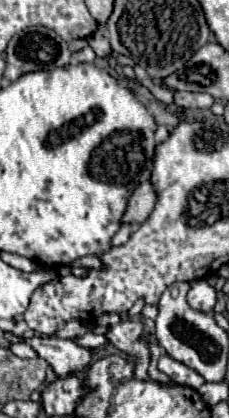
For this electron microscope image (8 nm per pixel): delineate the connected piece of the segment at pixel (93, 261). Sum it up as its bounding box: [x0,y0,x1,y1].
[70,256,104,270]

